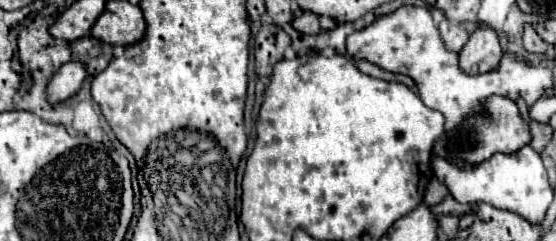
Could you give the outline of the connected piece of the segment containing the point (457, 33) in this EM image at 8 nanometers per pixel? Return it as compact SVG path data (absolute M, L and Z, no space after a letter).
M444 18L440 24L438 24L438 30L442 34L442 40L446 44L448 50L454 50L454 52L460 52L464 48L464 44L468 42L468 32L460 26L460 24L454 24L450 22L448 18Z

